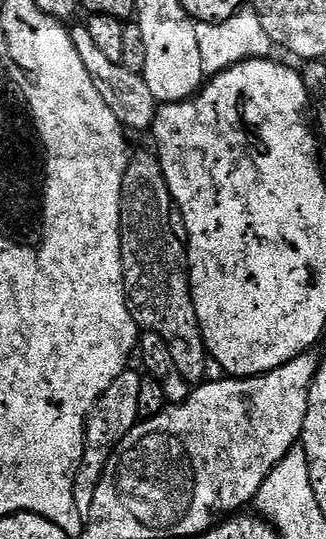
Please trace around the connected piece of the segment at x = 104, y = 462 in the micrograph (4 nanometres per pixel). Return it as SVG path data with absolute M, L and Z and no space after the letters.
M127 370L104 390L104 394L94 403L94 408L86 420L86 453L82 459L80 470L74 479L74 497L76 498L76 510L80 510L83 518L90 515L92 510L92 498L96 498L96 486L108 466L110 456L118 448L118 444L139 423L139 401L143 377L137 376L133 370Z

